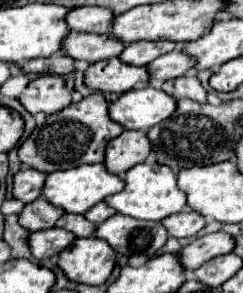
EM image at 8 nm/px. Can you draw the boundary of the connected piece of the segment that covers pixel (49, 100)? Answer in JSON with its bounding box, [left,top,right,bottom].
[19,75,71,115]

